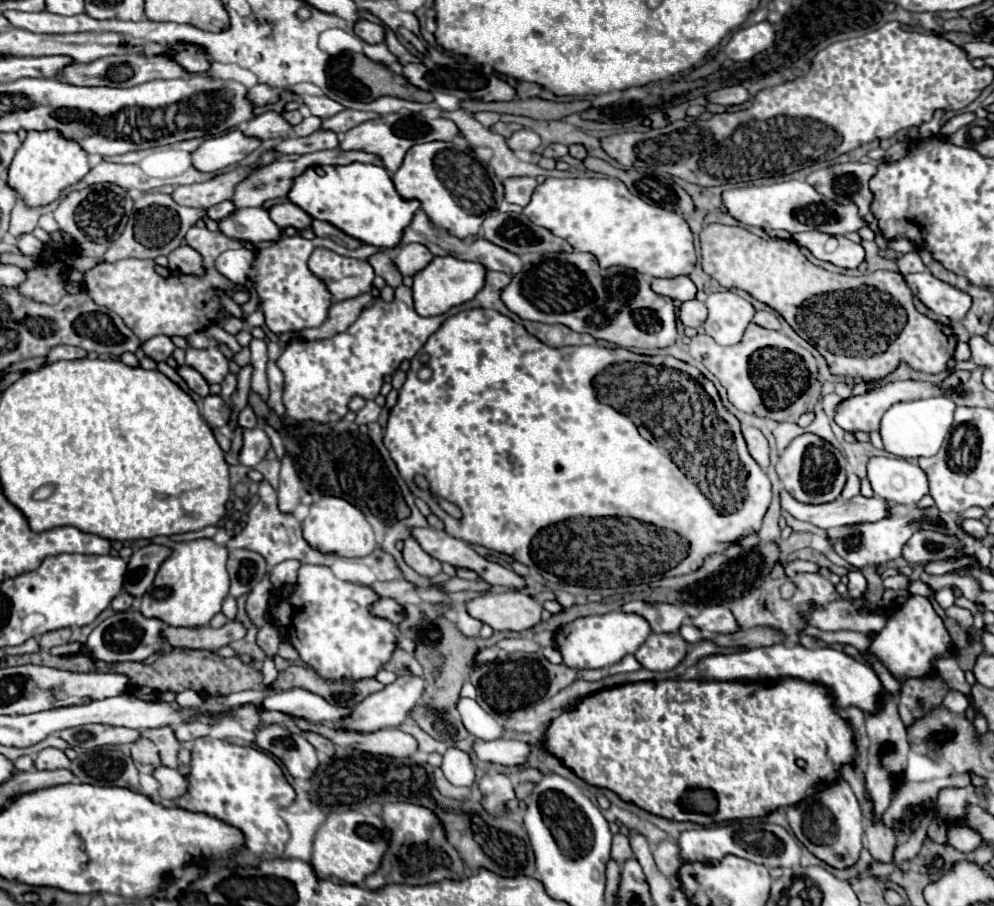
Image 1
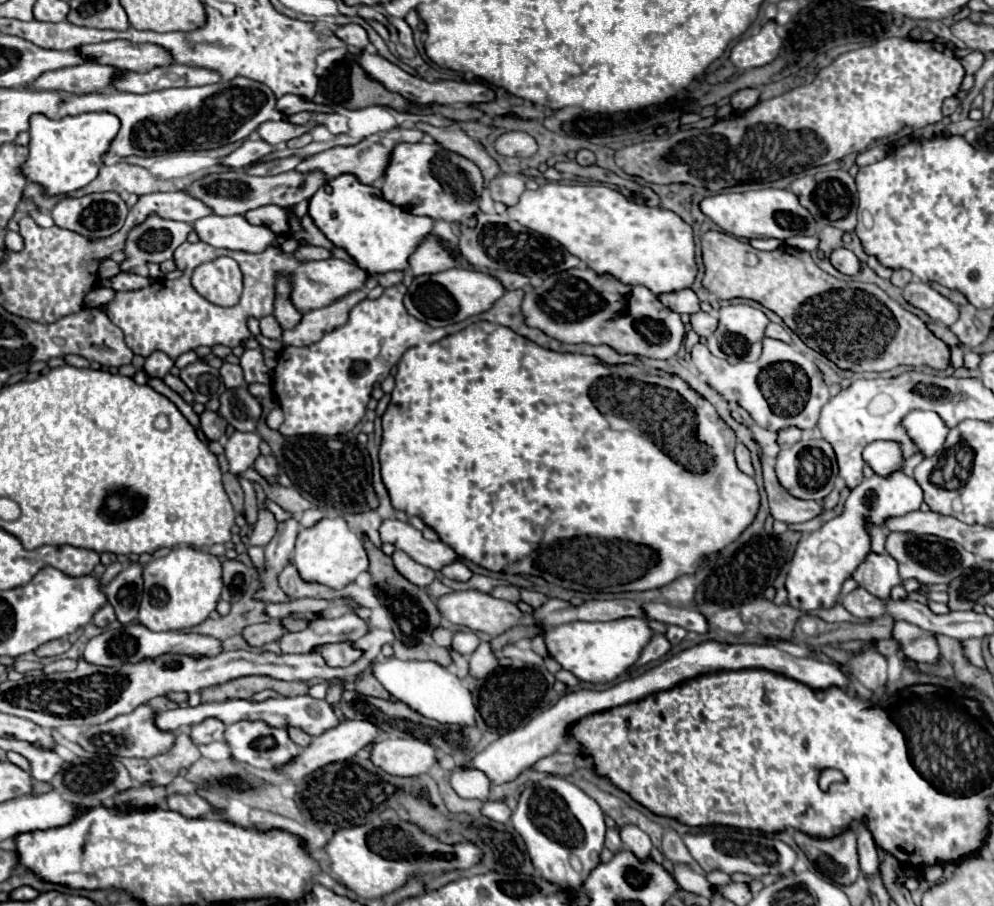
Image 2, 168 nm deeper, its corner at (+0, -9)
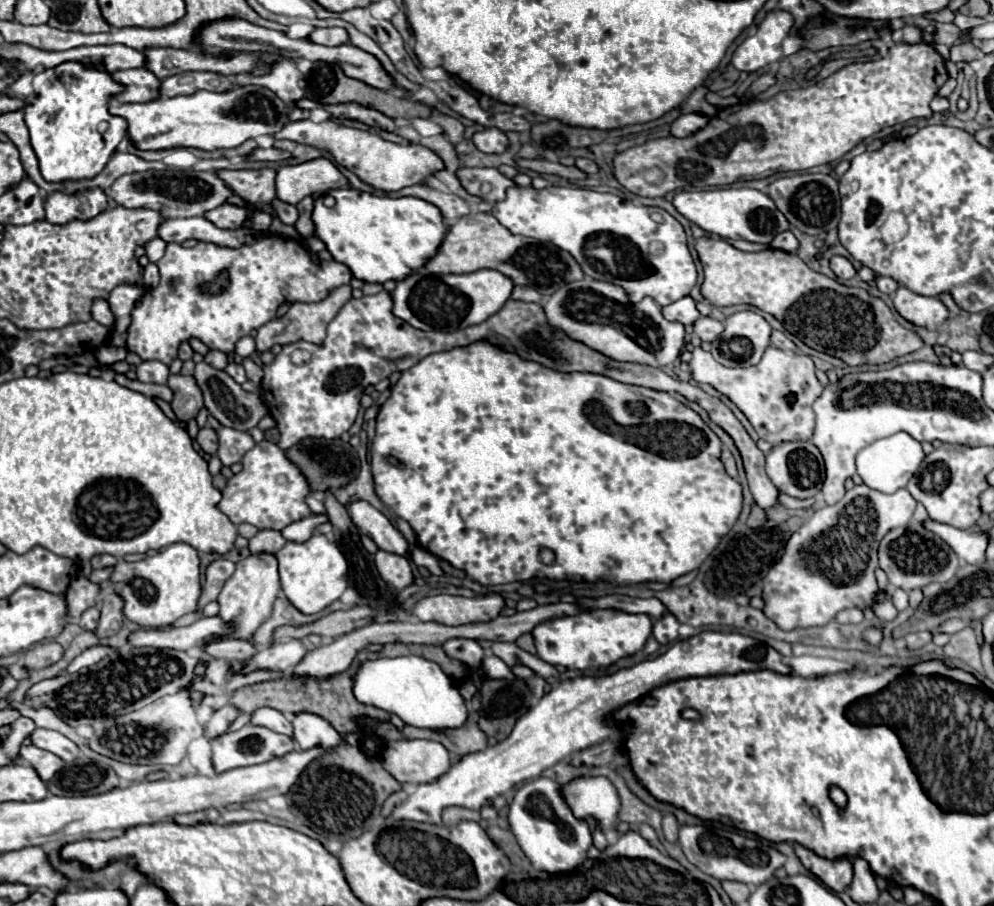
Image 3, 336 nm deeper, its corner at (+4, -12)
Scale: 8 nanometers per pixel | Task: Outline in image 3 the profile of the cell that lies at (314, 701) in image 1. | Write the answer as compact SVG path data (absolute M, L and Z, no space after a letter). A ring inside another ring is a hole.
M297 714L293 718L293 724L295 724L295 740L299 744L299 750L311 750L313 746L333 748L339 746L343 740L339 732L317 714Z

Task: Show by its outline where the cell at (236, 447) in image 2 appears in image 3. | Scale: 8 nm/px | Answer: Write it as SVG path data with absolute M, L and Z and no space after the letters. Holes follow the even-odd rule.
M221 428L221 430L217 430L217 436L219 436L217 456L225 466L231 466L233 462L239 462L243 458L243 454L249 452L255 446L253 438L247 432L241 432L241 430Z

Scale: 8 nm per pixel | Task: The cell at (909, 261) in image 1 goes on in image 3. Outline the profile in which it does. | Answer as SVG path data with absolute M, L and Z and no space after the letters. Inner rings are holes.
M879 276L879 278L877 278L877 288L879 288L883 294L889 294L889 296L893 296L893 294L895 294L895 290L899 288L899 284L897 284L893 278Z

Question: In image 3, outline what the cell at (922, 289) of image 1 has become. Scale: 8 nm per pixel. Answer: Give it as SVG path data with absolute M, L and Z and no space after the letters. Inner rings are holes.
M899 286L899 290L895 292L893 306L907 322L923 326L927 330L937 330L949 316L949 310L939 298L915 294L905 286Z

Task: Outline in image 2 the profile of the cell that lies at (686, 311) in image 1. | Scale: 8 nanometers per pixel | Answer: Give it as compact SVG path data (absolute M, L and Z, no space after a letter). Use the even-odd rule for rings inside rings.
M697 311L691 315L691 329L699 335L699 337L709 337L715 329L717 329L717 317L713 313L705 313L705 311Z

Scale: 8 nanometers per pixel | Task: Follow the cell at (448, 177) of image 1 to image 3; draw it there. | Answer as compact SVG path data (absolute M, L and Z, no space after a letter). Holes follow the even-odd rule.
M311 120L289 122L281 132L275 134L275 138L287 138L297 144L309 144L309 146L331 152L333 158L337 160L337 164L341 164L349 172L357 174L363 182L371 184L373 188L377 188L381 192L395 192L405 186L411 186L411 184L421 184L427 174L433 174L443 168L441 158L425 146L393 144L373 132L363 132L357 128L341 126L333 120L327 120L321 124L315 124Z

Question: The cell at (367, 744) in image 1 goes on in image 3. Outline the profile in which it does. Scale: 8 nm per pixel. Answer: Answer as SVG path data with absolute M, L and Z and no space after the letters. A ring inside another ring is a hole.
M397 740L389 742L379 756L383 768L401 784L437 782L451 768L449 752L433 740Z

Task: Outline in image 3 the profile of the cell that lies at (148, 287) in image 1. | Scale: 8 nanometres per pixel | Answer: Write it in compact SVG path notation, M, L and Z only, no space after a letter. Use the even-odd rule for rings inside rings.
M261 234L261 238L253 242L253 246L239 248L217 246L213 242L197 242L193 248L183 248L181 244L171 242L165 250L163 270L159 270L159 274L159 286L153 290L145 290L143 298L135 304L131 312L127 350L139 354L143 360L159 360L167 366L177 358L179 344L189 338L199 338L205 346L213 350L233 352L235 342L247 336L251 330L257 330L265 322L273 320L277 306L281 306L283 302L319 302L333 288L349 284L349 280L353 278L351 270L345 264L335 260L315 264L313 260L309 260L309 252L299 242L273 234ZM223 270L227 270L229 274L227 286L217 294L207 292L203 286L215 282Z

